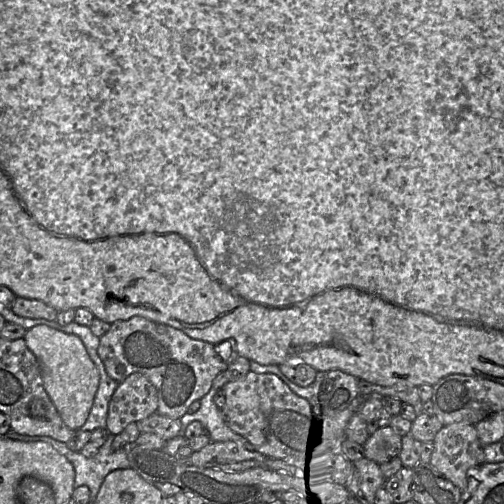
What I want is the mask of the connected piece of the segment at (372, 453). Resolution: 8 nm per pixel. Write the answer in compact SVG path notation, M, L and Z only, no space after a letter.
M389 426L381 427L363 444L364 458L378 465L388 463L401 451L402 437Z

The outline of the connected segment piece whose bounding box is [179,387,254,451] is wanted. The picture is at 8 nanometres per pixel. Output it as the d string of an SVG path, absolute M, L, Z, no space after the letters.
M212 387L209 392L200 400L199 409L192 414L186 413L181 418L182 429L179 436L184 436L186 426L199 421L208 432L211 442L233 441L246 450L253 451L253 446L242 436L234 433L226 424L222 410L214 403L214 395L218 389Z

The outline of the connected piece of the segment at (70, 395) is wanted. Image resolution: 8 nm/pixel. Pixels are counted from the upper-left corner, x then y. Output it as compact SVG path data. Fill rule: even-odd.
M46 325L30 328L23 338L39 361L44 389L63 422L70 429L79 430L88 419L100 383L100 373L84 343L75 334L64 333Z

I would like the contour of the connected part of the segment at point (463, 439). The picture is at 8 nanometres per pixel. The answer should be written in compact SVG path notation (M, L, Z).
M471 424L443 426L433 440L429 464L462 492L467 485L467 471L485 462L484 447Z

